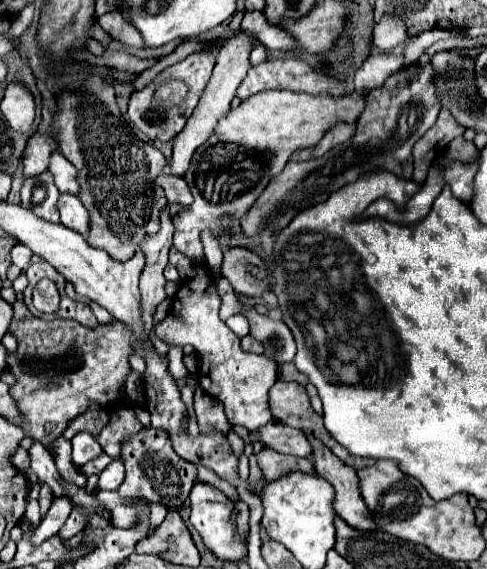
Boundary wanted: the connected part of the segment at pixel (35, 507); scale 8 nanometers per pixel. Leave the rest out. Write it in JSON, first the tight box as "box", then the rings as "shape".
{"box":[25,498,41,528],"shape":[[[29,498],[29,500],[27,500],[27,508],[25,508],[25,518],[33,522],[33,528],[39,524],[39,516],[41,516],[41,514],[39,514],[39,504],[37,504],[37,500]]]}

